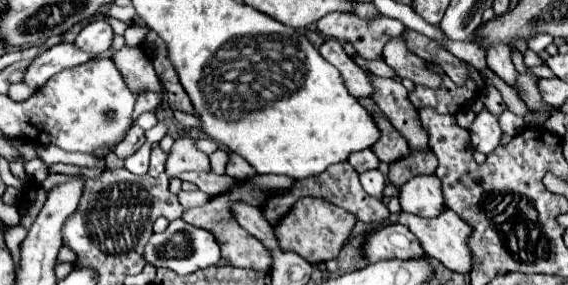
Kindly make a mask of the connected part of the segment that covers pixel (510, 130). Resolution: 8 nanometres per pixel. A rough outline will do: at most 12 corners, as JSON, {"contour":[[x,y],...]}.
{"contour":[[509,111],[499,117],[499,127],[511,137],[519,133],[519,121]]}

